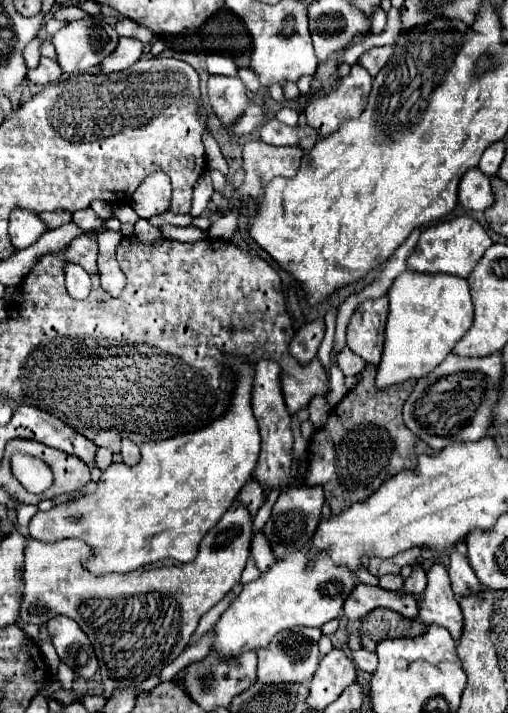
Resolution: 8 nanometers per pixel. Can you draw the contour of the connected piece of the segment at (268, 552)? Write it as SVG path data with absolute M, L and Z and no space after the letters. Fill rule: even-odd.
M256 533L252 539L252 557L256 559L256 567L260 571L266 571L276 563L276 557L268 545L268 539L262 533Z

